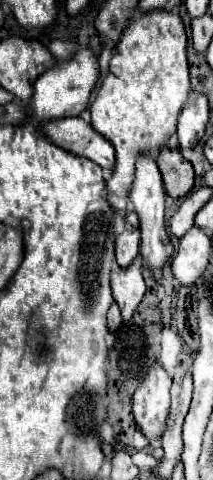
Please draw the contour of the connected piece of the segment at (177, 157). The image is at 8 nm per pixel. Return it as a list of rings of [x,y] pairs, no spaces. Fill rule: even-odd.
[[[164,148],[158,158],[156,158],[158,166],[160,166],[160,174],[162,174],[162,184],[164,190],[170,198],[182,198],[186,196],[192,186],[194,186],[194,170],[192,164],[184,160],[182,152]]]

